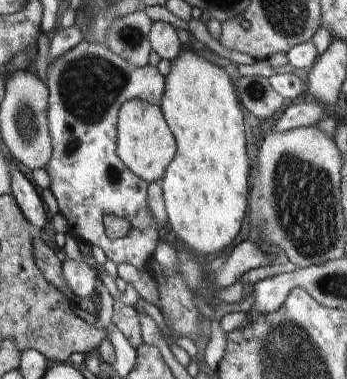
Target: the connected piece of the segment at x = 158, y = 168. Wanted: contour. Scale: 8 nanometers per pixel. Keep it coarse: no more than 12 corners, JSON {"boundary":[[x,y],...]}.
{"boundary":[[121,105],[116,155],[147,184],[177,151],[160,106]]}

